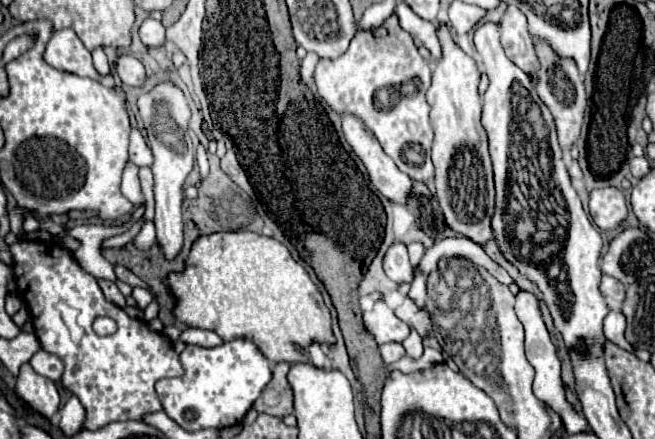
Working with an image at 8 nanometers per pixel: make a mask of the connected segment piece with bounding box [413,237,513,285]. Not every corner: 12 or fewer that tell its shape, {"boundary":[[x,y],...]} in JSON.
{"boundary":[[467,237],[435,241],[413,273],[429,275],[443,257],[465,257],[497,281],[513,279]]}

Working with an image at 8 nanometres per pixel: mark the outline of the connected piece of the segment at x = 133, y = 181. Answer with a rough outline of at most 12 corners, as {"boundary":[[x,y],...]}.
{"boundary":[[127,163],[121,191],[135,205],[143,203],[137,165]]}

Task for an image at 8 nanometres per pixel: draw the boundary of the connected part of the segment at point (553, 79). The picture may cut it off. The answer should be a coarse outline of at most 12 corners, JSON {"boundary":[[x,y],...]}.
{"boundary":[[545,41],[537,49],[537,95],[571,149],[585,111],[577,65]]}

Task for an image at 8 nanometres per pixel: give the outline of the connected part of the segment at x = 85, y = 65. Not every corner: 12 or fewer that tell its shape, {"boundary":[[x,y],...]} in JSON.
{"boundary":[[71,29],[53,33],[43,59],[55,69],[101,81],[91,53]]}

